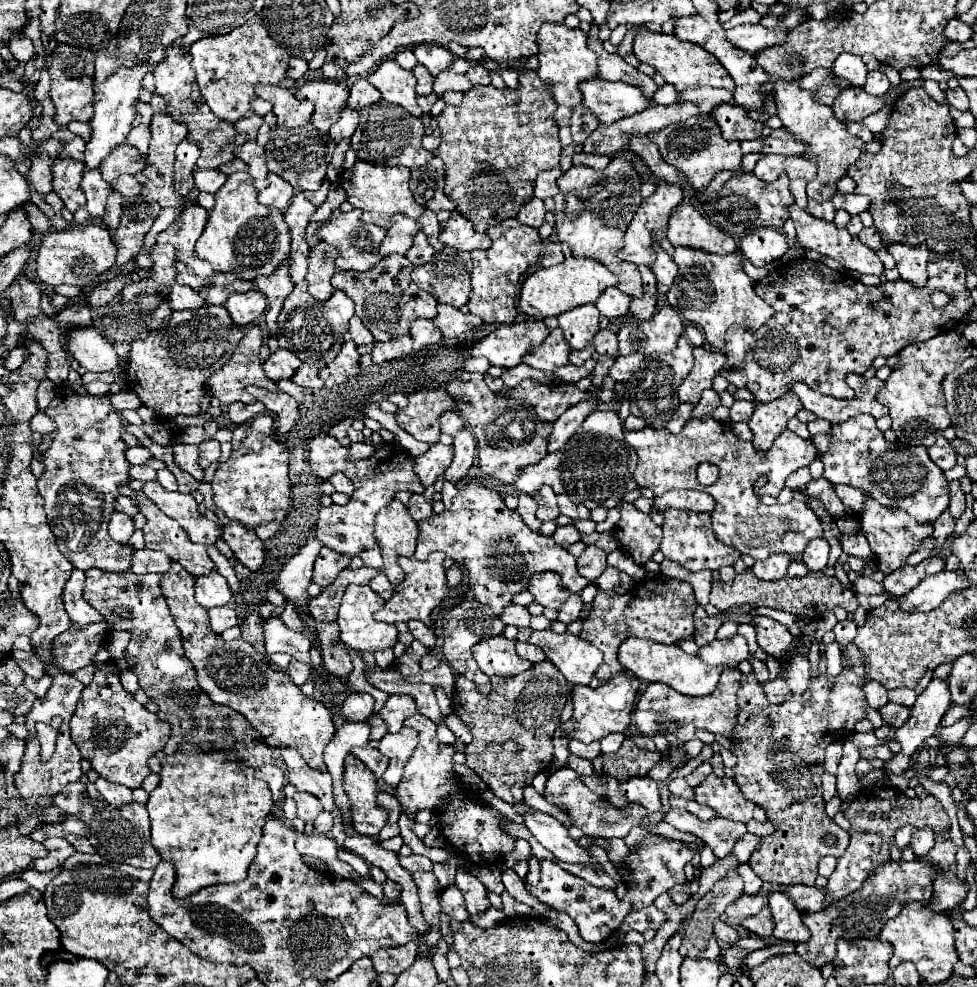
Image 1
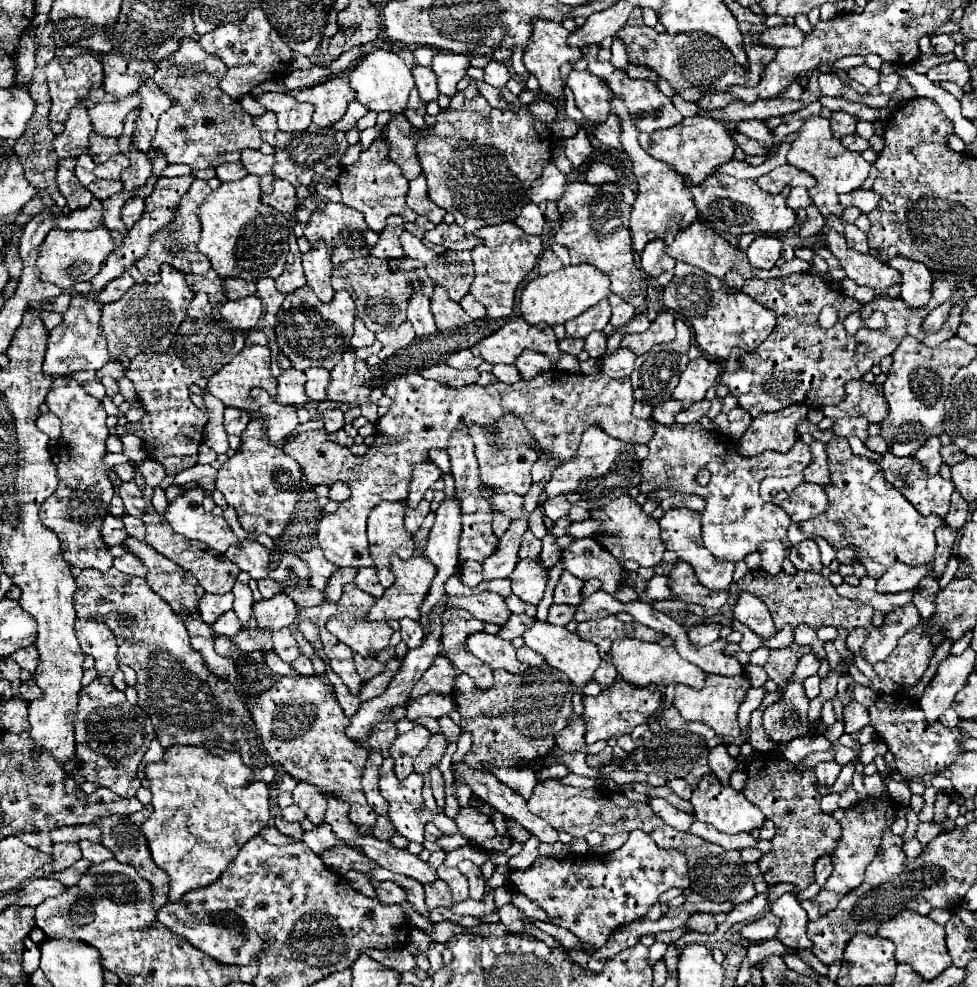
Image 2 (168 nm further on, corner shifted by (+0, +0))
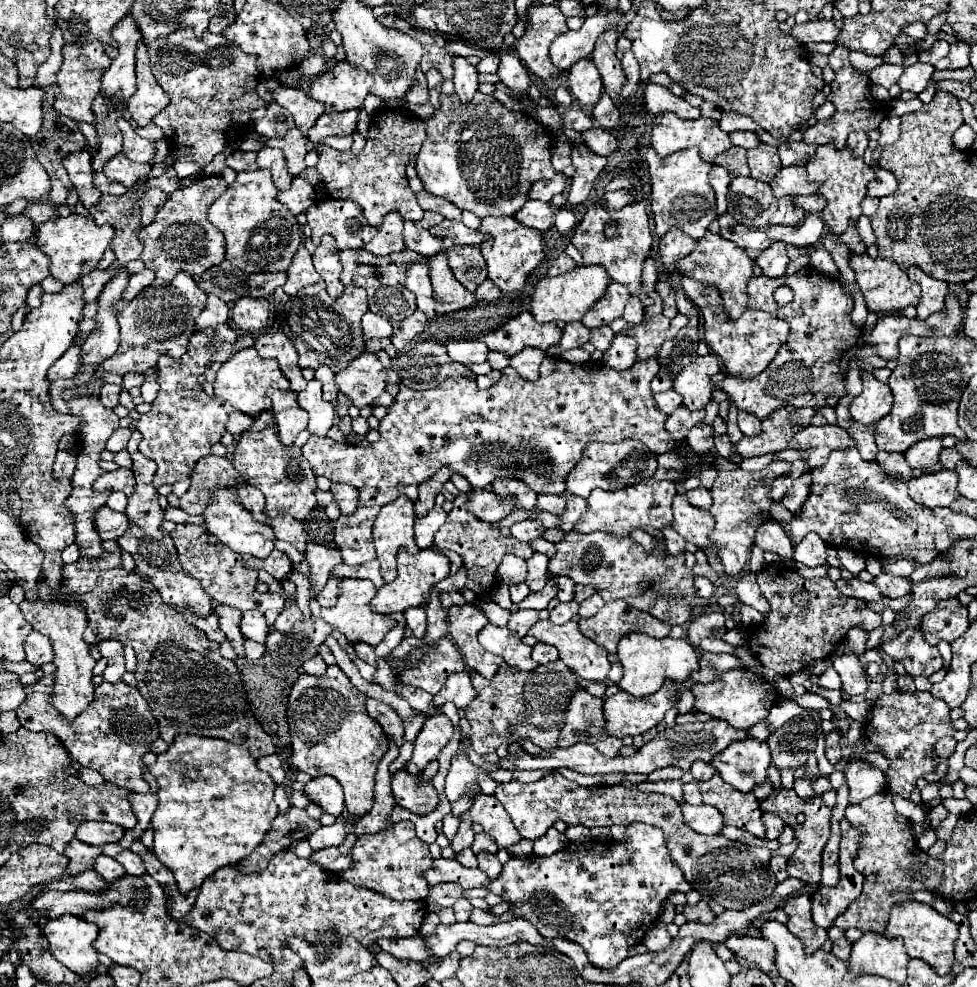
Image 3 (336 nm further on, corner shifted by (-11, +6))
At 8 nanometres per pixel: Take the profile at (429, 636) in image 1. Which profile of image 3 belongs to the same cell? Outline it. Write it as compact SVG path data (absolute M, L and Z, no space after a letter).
M411 607L405 613L405 621L407 627L413 631L415 637L425 637L425 629L427 629L427 619L425 619L425 609L423 607Z

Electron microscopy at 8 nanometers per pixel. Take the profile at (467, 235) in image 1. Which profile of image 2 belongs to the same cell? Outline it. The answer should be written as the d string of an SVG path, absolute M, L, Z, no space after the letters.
M440 223L436 225L432 231L428 231L424 235L424 239L436 243L436 245L444 245L446 249L474 249L476 245L480 245L480 239L474 235L466 235L456 223L454 225L446 225Z

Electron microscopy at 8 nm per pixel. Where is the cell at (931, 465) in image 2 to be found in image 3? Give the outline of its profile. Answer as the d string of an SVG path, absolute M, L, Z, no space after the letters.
M939 437L923 439L923 441L917 441L915 445L911 445L911 449L907 449L905 461L913 469L927 469L927 467L933 467L939 463L939 453L941 453Z

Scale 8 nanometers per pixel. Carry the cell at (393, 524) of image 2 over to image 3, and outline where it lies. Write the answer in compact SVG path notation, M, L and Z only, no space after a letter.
M401 495L395 501L381 507L375 525L373 525L373 543L377 549L377 559L381 563L381 577L385 583L395 581L397 549L403 547L409 553L417 553L419 547L413 539L413 503Z

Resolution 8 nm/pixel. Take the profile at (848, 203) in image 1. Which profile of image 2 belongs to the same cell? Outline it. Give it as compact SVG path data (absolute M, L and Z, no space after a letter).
M856 189L848 195L840 195L840 205L842 207L858 207L862 213L870 213L880 201L880 195L876 195L874 191L864 191L864 189Z

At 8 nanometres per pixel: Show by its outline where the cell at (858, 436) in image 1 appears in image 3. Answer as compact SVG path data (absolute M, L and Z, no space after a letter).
M939 471L931 475L913 477L909 481L909 495L925 507L949 507L957 493L957 473Z

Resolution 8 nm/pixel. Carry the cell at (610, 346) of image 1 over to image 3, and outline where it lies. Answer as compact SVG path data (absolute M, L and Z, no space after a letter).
M597 327L597 329L591 331L591 339L589 341L595 345L595 349L607 351L611 341L613 341L613 337L615 337L615 333L611 331L611 327Z

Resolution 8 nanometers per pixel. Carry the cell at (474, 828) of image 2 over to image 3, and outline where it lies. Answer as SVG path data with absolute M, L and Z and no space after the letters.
M479 795L469 809L469 815L475 823L481 823L485 833L491 835L499 847L511 847L521 841L519 831L515 829L513 821L507 817L503 805L495 795Z

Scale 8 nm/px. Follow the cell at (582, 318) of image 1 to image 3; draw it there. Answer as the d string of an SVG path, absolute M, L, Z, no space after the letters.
M611 281L605 295L583 317L583 325L589 329L609 325L611 321L615 321L623 315L623 307L625 307L627 299L629 299L629 291L623 285Z

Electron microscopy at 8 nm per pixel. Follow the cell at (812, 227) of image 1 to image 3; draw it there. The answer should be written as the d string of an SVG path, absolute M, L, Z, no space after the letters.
M867 253L865 255L853 255L851 257L851 269L855 271L855 277L857 277L857 285L865 297L865 303L867 303L867 309L877 313L877 315L897 315L901 313L905 307L917 307L919 303L919 297L921 297L921 291L919 291L919 285L913 283L907 273L895 265L893 261L887 261L887 259L871 259Z

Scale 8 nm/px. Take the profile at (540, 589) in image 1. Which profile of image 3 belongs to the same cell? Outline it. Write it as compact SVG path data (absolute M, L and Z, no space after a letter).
M533 553L527 559L527 585L531 591L541 591L547 583L547 561L549 557L543 553Z

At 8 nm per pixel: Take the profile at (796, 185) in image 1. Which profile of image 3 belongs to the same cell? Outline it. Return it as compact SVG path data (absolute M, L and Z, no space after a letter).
M811 195L811 197L795 197L793 199L795 207L801 207L807 213L819 213L825 207L825 199L819 195Z

